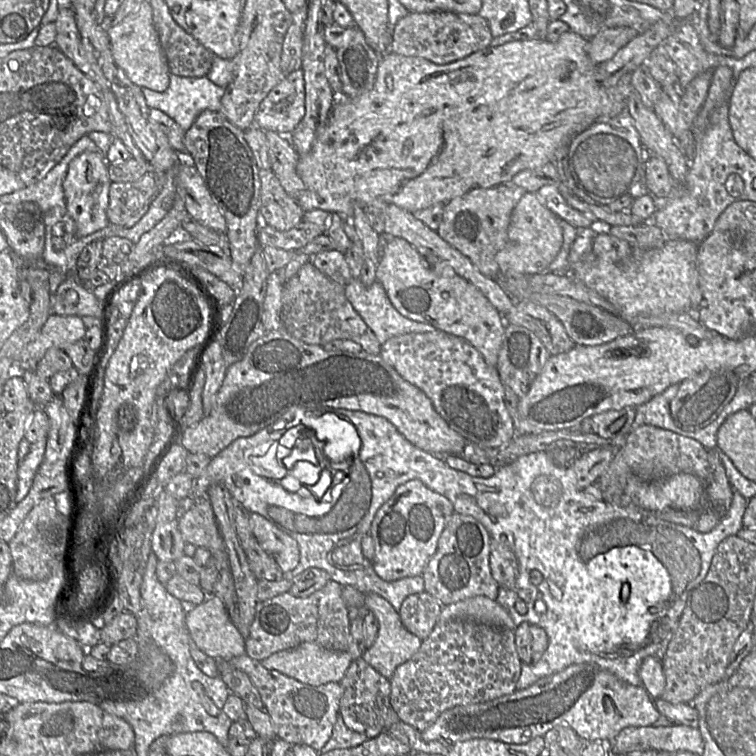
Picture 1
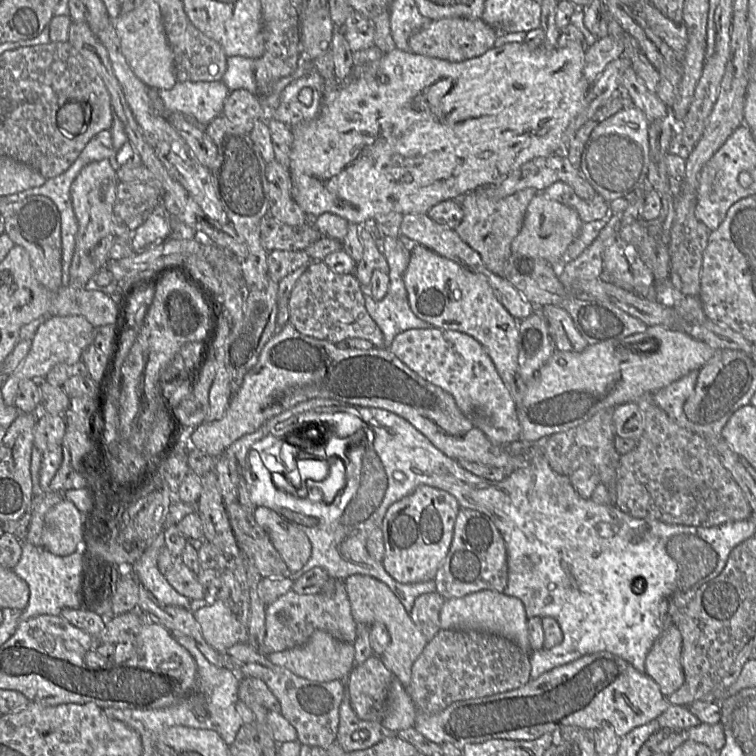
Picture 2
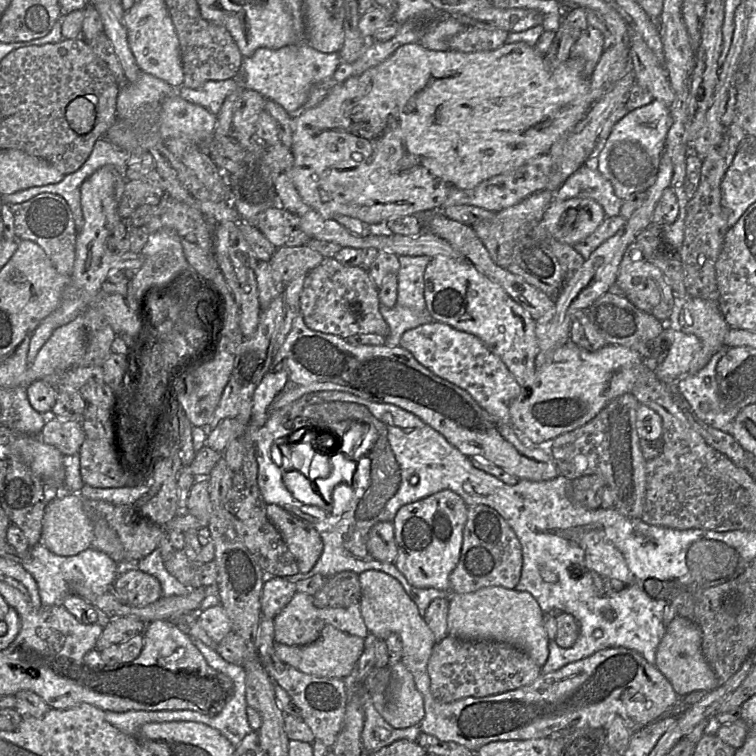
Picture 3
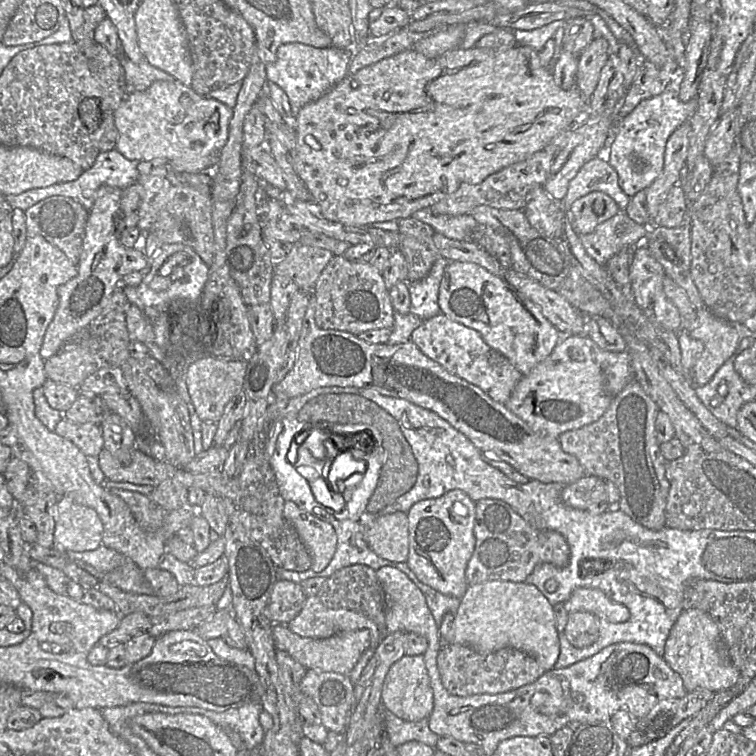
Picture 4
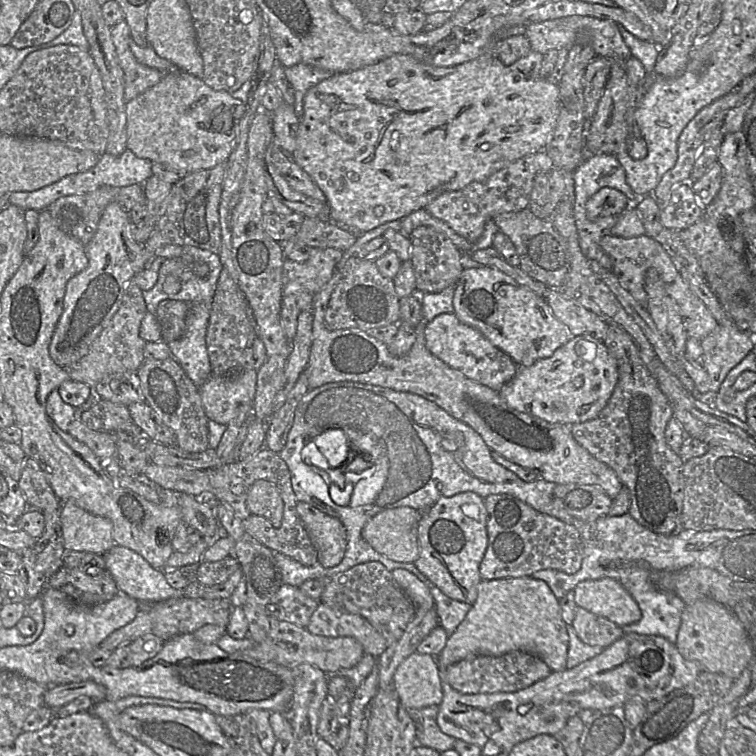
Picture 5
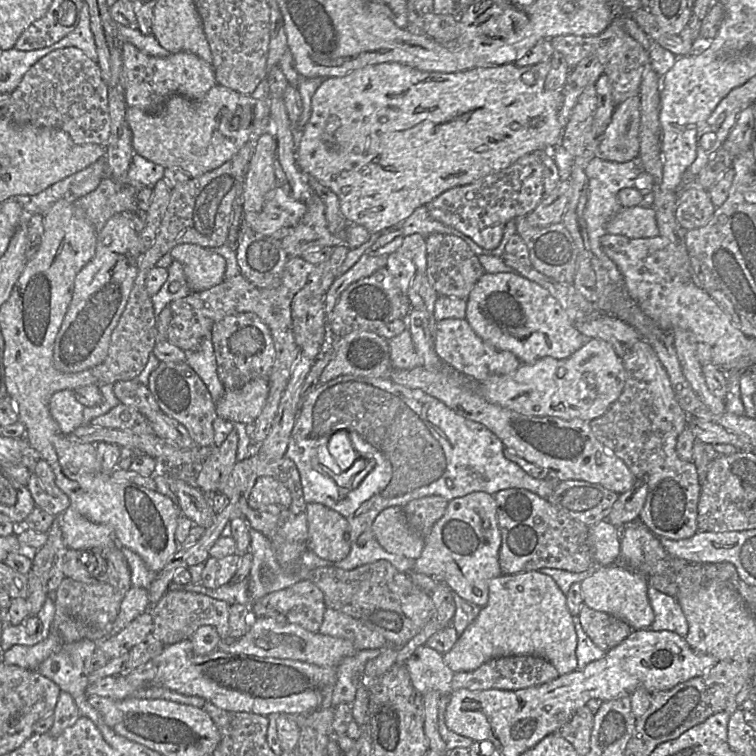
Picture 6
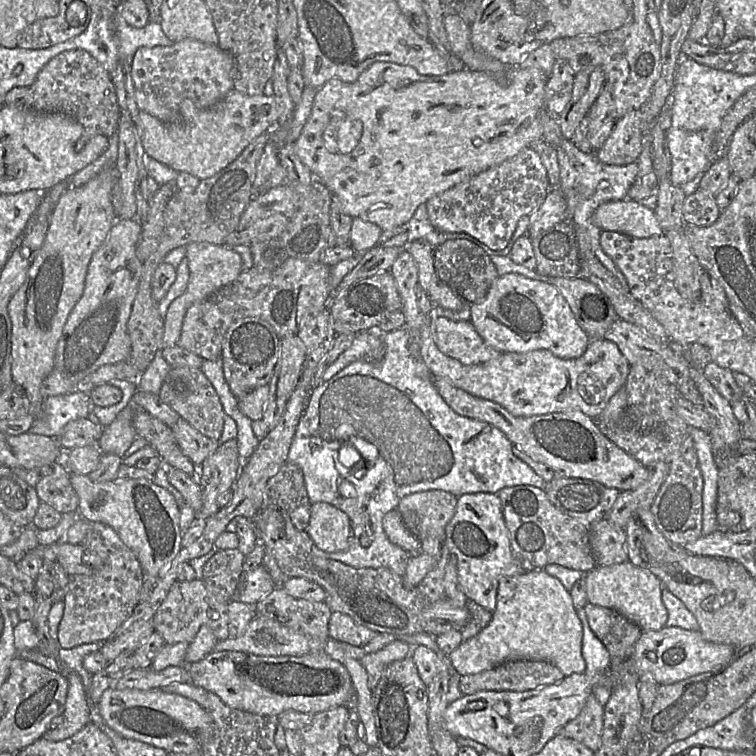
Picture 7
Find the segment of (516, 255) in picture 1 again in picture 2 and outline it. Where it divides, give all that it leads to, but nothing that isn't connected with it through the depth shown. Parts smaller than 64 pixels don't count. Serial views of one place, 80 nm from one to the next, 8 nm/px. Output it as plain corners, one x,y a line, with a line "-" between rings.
538,193
530,201
522,228
512,242
512,254
540,257
560,265
566,261
566,251
578,236
583,224
576,210

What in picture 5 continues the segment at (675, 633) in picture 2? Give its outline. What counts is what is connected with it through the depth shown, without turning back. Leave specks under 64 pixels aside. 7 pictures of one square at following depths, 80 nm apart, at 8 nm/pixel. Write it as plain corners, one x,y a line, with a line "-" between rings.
708,598
686,605
674,644
685,659
699,663
703,671
734,680
749,667
754,657
754,647
740,620
723,604

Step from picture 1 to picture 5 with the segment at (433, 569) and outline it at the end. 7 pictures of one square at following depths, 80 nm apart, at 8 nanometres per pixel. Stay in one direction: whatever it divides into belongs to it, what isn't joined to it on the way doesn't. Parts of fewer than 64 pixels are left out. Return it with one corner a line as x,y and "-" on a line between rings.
508,494
489,495
484,498
484,504
488,545
479,569
482,580
531,576
544,569
574,574
581,569
583,543
575,525
540,513

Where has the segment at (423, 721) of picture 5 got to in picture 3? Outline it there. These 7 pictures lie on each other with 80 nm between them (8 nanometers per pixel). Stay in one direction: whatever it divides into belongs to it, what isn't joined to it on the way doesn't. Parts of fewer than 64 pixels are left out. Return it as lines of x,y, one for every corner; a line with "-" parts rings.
373,698
366,704
365,721
362,732
362,746
367,753
377,751
398,740
416,742
422,734
419,724
396,729
388,724
373,703

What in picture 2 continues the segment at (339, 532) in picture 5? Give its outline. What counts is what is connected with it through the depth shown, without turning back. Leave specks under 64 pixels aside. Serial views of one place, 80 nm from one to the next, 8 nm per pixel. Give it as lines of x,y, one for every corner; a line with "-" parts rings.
266,507
255,508
253,517
267,533
291,574
302,569
312,551
307,535
277,512

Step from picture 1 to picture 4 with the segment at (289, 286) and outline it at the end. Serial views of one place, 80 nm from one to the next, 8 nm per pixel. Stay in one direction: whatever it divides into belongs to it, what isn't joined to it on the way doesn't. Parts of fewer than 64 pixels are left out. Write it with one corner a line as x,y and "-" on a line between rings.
343,255
334,256
321,272
311,295
315,301
315,323
321,329
359,335
372,329
393,328
395,310
389,289
381,273
369,262
356,263

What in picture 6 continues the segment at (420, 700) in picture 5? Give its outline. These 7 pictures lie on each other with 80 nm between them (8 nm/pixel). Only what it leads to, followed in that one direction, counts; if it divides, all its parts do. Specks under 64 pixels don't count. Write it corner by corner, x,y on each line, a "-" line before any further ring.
426,645
418,647
404,662
414,688
421,695
435,690
450,695
454,673
444,664
443,655

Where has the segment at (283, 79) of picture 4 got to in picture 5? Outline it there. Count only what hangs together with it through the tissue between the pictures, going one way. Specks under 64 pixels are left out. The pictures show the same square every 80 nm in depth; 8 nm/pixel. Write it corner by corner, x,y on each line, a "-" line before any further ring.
297,64
286,67
284,75
295,92
295,109
300,116
306,93
333,74
306,64

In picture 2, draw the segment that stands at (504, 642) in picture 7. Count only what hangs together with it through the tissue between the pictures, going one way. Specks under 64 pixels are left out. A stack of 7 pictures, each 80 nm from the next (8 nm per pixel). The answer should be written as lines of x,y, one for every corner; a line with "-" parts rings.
482,590
461,598
446,600
440,613
441,629
474,630
495,634
514,642
530,655
532,651
528,635
528,620
521,600
491,590

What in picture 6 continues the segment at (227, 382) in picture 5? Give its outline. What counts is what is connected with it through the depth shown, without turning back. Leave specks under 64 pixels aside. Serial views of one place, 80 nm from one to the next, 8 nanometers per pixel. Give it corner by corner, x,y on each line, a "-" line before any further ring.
266,378
254,379
237,390
226,390
216,401
217,417
232,423
254,423
260,415
269,392

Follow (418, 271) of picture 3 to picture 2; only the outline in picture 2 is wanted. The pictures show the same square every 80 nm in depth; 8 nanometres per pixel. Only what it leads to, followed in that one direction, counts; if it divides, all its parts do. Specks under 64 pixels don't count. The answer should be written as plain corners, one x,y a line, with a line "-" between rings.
385,236
382,238
382,249
383,254
388,262
389,266
389,278
390,286
389,293
392,293
393,296
397,296
398,299
407,299
407,291
405,288
403,275
408,267
412,247
408,244
408,241
403,238
392,238
390,236

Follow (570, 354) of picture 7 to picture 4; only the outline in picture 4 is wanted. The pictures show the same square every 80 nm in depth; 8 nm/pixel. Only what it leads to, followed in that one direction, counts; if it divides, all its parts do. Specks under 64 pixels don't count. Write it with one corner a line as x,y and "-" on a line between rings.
450,262
445,267
445,274
447,278
441,282
439,289
440,313
476,330
492,349
508,358
522,375
527,375
545,360
562,339
563,334
543,315
538,305
486,268
475,263

